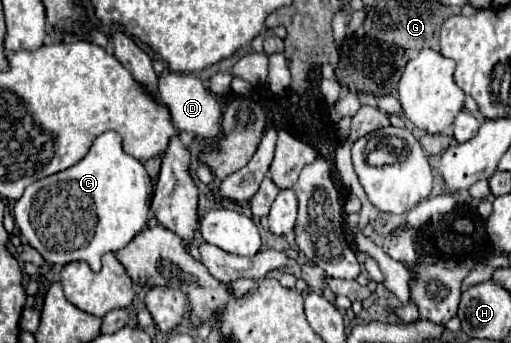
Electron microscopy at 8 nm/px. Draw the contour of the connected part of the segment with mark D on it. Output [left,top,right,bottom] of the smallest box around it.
[158,72,222,140]

